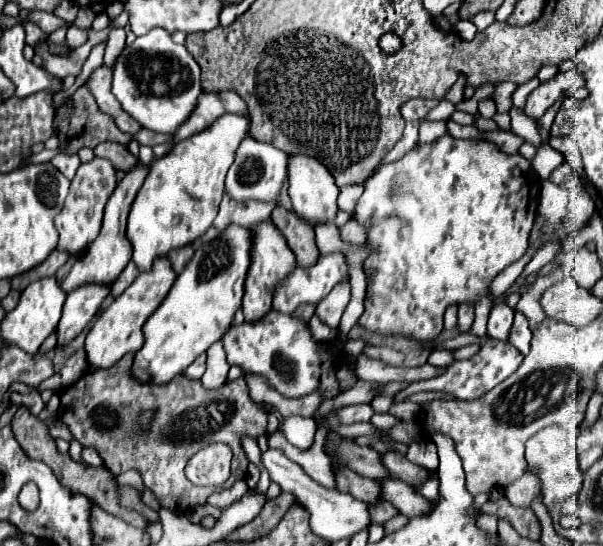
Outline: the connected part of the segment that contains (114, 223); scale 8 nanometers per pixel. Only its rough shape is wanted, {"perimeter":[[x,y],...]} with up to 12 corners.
{"perimeter":[[137,164],[105,206],[101,234],[57,270],[61,290],[107,284],[131,260],[127,214],[145,180]]}

